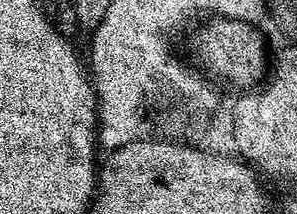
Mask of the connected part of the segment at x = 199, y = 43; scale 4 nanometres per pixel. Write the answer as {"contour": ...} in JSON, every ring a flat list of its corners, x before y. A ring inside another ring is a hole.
{"contour":[[214,17,206,22,208,23,197,31,192,45,194,57,203,67,201,70,238,88,238,91,258,87,268,73,268,55,266,59,266,43,260,31,262,29,239,19]]}

